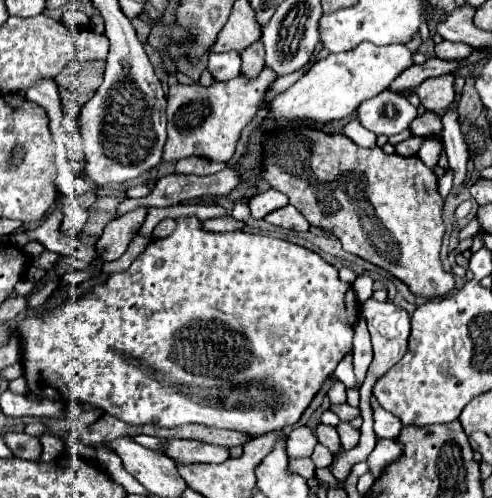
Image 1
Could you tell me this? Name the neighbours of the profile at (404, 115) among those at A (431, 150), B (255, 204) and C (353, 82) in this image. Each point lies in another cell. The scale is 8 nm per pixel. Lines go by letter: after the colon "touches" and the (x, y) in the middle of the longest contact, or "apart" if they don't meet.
A: apart
B: apart
C: touches (371, 98)

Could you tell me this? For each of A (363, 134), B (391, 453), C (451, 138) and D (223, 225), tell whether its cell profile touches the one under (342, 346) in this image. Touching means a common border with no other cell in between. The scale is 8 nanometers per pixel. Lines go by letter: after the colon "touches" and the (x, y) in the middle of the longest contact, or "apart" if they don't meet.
A: apart
B: apart
C: apart
D: touches (211, 230)

